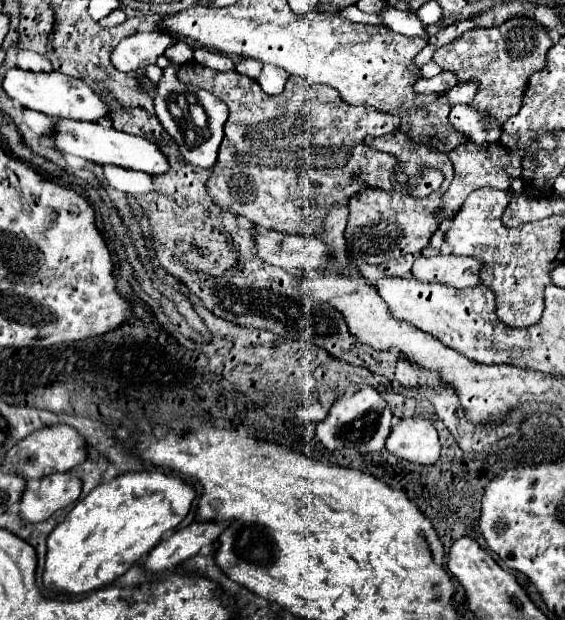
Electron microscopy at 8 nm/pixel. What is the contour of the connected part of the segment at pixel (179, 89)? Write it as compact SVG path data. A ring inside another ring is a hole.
M172 64L164 70L162 80L158 82L158 94L154 98L154 108L156 108L156 116L160 120L160 124L164 126L164 130L172 136L172 140L178 144L180 154L184 156L186 162L190 162L192 166L210 170L216 162L218 156L218 146L224 138L224 122L228 118L228 108L224 106L222 100L218 100L214 94L210 94L208 90L200 90L200 88L192 88L186 86L182 82L178 82L178 70L182 68L182 64ZM192 106L200 106L204 116L196 122L196 116L192 116Z

